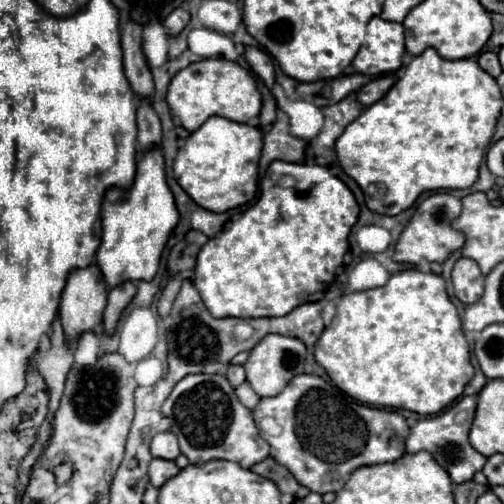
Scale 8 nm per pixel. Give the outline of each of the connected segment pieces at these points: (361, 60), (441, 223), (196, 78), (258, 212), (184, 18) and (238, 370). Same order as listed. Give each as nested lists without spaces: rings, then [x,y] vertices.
[[[374,16],[368,22],[368,32],[352,66],[366,76],[382,76],[402,68],[404,58],[404,26],[386,22]]]
[[[440,192],[440,194],[432,194],[428,196],[418,208],[416,214],[412,216],[412,220],[408,222],[408,226],[404,228],[404,232],[400,234],[398,242],[396,242],[396,252],[394,252],[394,260],[402,262],[402,264],[420,264],[420,260],[430,260],[430,262],[444,262],[452,252],[460,250],[464,244],[464,236],[456,230],[452,230],[452,220],[456,220],[462,212],[462,202],[458,198],[454,198],[452,194]]]
[[[226,58],[200,60],[180,70],[170,82],[166,102],[170,106],[170,112],[180,120],[180,124],[188,132],[198,130],[210,116],[222,116],[234,122],[248,122],[260,114],[262,106],[260,92],[250,72]]]
[[[272,162],[262,184],[260,184],[260,198],[254,206],[250,206],[240,220],[236,220],[232,224],[230,230],[220,232],[218,236],[210,238],[204,248],[198,254],[198,262],[196,262],[196,276],[194,276],[194,286],[198,288],[204,306],[212,312],[212,316],[216,318],[226,318],[226,316],[236,316],[236,318],[260,318],[260,316],[286,316],[288,312],[292,312],[292,308],[300,306],[302,302],[306,302],[306,298],[318,290],[324,290],[330,286],[330,282],[336,276],[336,270],[343,265],[344,255],[349,250],[348,234],[352,230],[352,226],[358,220],[358,204],[352,196],[352,192],[346,188],[346,184],[342,180],[338,180],[336,176],[332,176],[324,166],[318,164],[292,164],[292,162]]]
[[[176,8],[176,10],[164,20],[164,30],[166,30],[168,36],[178,36],[178,34],[186,28],[188,22],[190,22],[190,14],[188,14],[186,10],[182,10],[182,8]]]
[[[230,364],[230,366],[228,366],[228,372],[226,372],[226,378],[230,380],[230,384],[232,384],[234,388],[238,388],[238,386],[246,380],[246,378],[244,378],[244,368]]]

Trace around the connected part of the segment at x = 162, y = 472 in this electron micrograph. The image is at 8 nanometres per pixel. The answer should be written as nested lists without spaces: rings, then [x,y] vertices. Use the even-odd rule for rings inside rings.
[[[154,458],[150,462],[150,468],[148,468],[148,476],[150,476],[150,484],[160,488],[166,480],[170,480],[172,476],[176,476],[180,472],[180,468],[170,462],[170,460],[162,460],[162,458]]]

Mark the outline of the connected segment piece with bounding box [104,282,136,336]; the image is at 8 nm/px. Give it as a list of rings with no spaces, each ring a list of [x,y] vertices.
[[[126,282],[122,286],[116,286],[108,292],[108,306],[104,310],[104,332],[112,336],[116,332],[116,324],[124,312],[124,308],[132,302],[136,296],[136,284]]]

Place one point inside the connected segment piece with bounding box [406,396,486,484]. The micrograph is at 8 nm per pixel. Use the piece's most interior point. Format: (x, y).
(445, 436)

